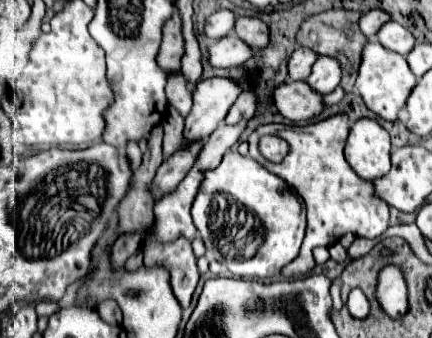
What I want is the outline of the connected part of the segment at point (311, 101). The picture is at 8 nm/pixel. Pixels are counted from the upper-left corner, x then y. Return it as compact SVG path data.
M286 81L274 91L274 103L290 121L308 121L318 117L326 105L320 93L308 87L306 81Z

